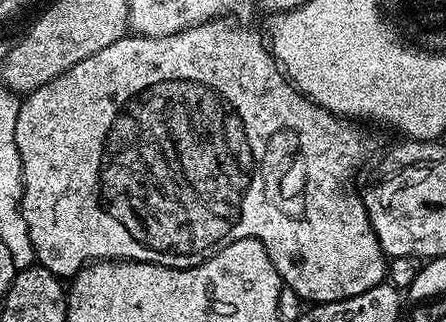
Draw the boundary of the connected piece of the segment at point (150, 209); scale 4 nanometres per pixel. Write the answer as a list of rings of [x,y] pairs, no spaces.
[[[227,18],[207,20],[204,24],[194,24],[192,28],[186,28],[177,34],[169,34],[168,36],[128,34],[117,42],[113,42],[113,46],[105,46],[105,50],[97,50],[97,54],[89,54],[89,58],[85,58],[81,62],[77,62],[77,66],[65,70],[65,74],[53,78],[53,82],[26,93],[25,99],[19,105],[19,113],[17,114],[17,150],[21,154],[21,174],[23,175],[23,196],[19,199],[19,209],[23,211],[25,226],[29,232],[29,242],[33,244],[33,250],[35,251],[35,259],[42,267],[47,268],[60,278],[74,278],[80,270],[97,260],[136,260],[146,264],[169,266],[170,268],[196,268],[201,262],[205,262],[209,258],[213,258],[221,250],[225,250],[225,246],[229,246],[241,238],[253,238],[263,243],[269,258],[273,262],[273,266],[277,270],[279,279],[283,281],[286,287],[295,291],[303,302],[310,302],[312,305],[328,304],[334,300],[344,300],[345,298],[353,298],[357,294],[365,294],[365,290],[375,288],[384,283],[389,263],[388,257],[383,255],[374,226],[371,224],[370,214],[367,212],[364,197],[360,193],[358,196],[351,189],[351,179],[354,178],[355,171],[359,168],[359,163],[367,156],[367,140],[363,137],[362,130],[359,129],[362,127],[350,119],[334,116],[332,112],[326,112],[325,109],[318,108],[309,97],[304,96],[284,76],[283,69],[279,67],[275,57],[272,56],[270,47],[265,43],[264,37],[262,40],[253,29],[242,28],[241,25],[230,24],[229,21],[230,19]]]

